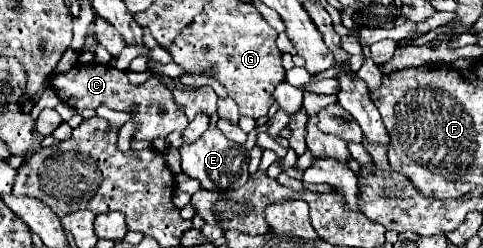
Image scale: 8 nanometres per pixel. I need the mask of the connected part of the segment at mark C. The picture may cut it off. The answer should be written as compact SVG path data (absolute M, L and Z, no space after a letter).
M89 62L89 64L77 64L73 66L69 72L65 74L51 74L49 78L51 88L55 88L57 96L69 106L69 108L99 108L99 106L107 106L111 110L123 110L129 112L131 106L137 106L137 124L139 124L139 132L137 132L137 140L155 140L155 138L165 138L167 134L179 130L183 132L187 128L187 118L183 114L183 106L179 106L173 100L171 90L157 78L149 78L147 82L143 82L141 86L133 86L127 80L127 74L117 70L111 64L97 64L97 62Z

